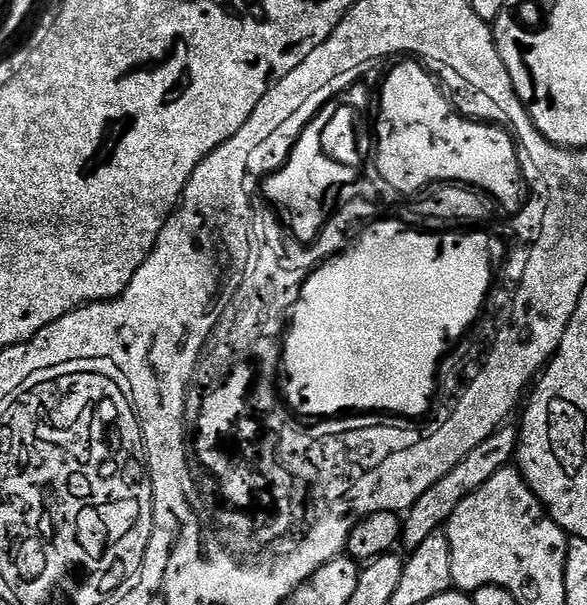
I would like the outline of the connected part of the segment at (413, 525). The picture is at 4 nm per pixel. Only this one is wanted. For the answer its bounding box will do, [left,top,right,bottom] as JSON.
[400,426,519,552]

